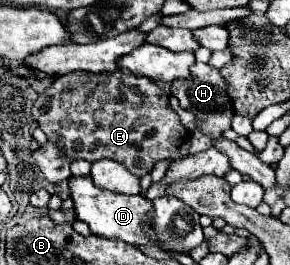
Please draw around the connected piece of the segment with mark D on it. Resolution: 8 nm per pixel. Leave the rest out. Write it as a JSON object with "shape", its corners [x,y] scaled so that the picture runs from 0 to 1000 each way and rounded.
{"shape":[[[248,668],[241,675],[241,743],[255,751],[255,796],[262,826],[310,849],[310,872],[359,902],[393,909],[434,909],[462,925],[510,925],[545,932],[538,909],[510,909],[510,887],[497,879],[497,811],[524,804],[524,758],[510,758],[490,736],[414,736],[338,713],[310,668]]]}

